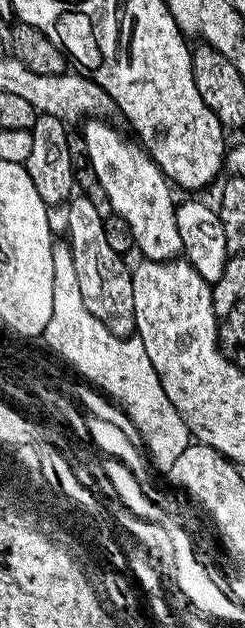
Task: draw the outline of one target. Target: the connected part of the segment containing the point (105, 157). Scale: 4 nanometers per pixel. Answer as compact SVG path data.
M88 119L82 125L81 135L87 147L87 163L97 174L97 182L105 186L105 194L111 203L112 213L127 223L127 228L131 231L131 236L135 239L135 244L139 247L139 256L149 260L174 260L182 253L181 234L177 234L177 218L175 209L177 200L171 197L173 191L163 171L151 160L146 151L138 143L126 140L113 125L107 124L106 119Z

